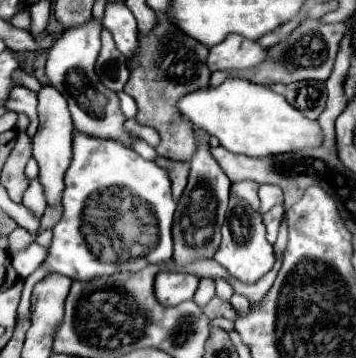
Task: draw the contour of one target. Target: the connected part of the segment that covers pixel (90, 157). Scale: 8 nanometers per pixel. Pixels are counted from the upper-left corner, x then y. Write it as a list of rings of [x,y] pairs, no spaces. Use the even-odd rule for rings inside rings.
[[[76,132],[72,168],[68,168],[64,174],[62,204],[64,204],[64,216],[54,226],[54,238],[52,238],[48,249],[48,255],[44,263],[25,279],[17,317],[30,316],[30,299],[33,288],[36,282],[42,280],[48,273],[58,272],[72,280],[90,280],[90,278],[102,276],[102,274],[138,272],[148,264],[164,264],[172,258],[170,230],[172,230],[176,202],[170,192],[168,170],[160,168],[156,162],[144,160],[140,154],[136,154],[132,148],[128,148],[120,142],[100,140],[100,138],[92,138],[88,134]],[[118,216],[120,216],[122,224],[116,226],[116,224],[112,224],[112,220]]]

